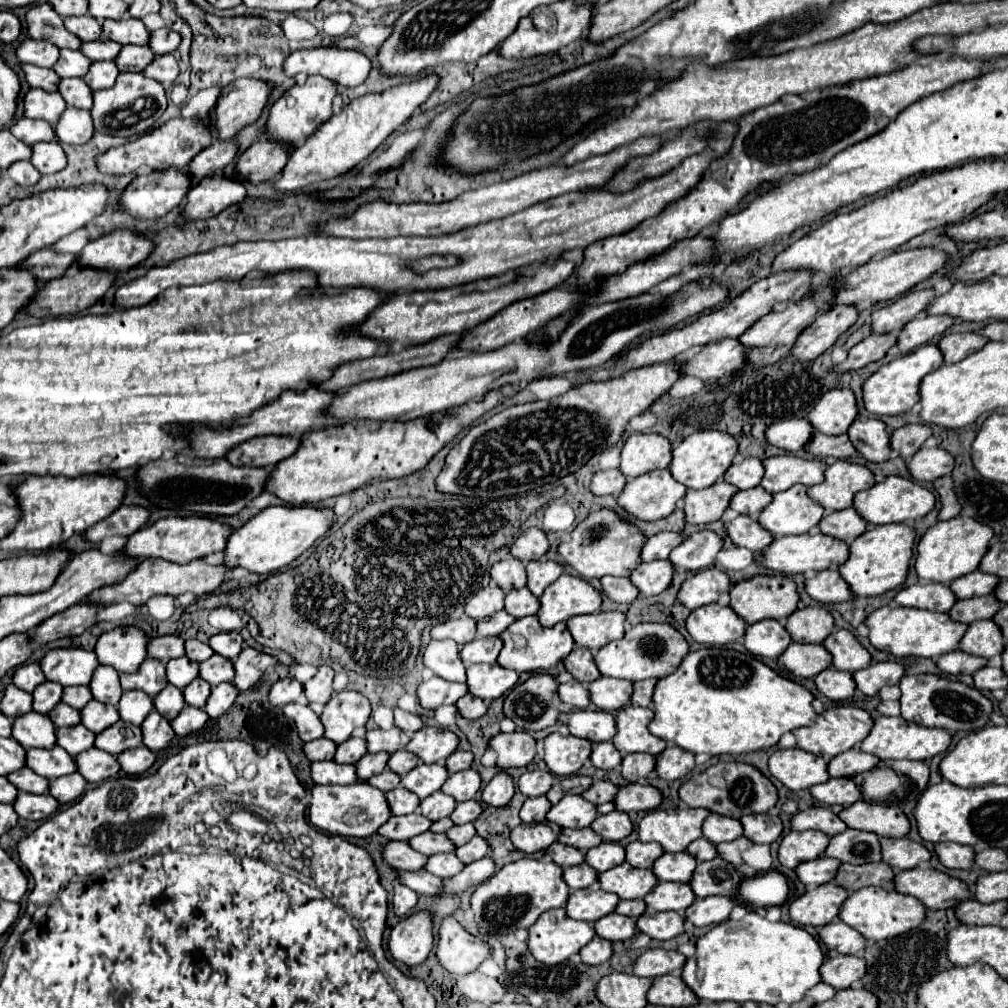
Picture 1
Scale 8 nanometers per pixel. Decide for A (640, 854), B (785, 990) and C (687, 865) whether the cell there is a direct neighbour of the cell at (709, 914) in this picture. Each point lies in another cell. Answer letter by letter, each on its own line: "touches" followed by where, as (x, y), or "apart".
A: apart
B: touches (718, 923)
C: apart

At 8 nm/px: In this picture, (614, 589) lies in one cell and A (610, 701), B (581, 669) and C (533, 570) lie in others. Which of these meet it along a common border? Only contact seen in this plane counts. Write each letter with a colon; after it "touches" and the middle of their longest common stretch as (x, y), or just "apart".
A: apart
B: apart
C: apart

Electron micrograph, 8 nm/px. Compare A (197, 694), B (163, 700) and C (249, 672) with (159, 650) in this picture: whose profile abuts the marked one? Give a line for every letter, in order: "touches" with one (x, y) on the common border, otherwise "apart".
A: apart
B: apart
C: apart

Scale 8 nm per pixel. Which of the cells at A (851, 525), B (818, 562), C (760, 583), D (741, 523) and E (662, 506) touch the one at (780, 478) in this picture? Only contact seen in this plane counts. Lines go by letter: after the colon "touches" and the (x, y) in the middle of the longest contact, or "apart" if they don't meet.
A: apart
B: apart
C: apart
D: apart
E: apart

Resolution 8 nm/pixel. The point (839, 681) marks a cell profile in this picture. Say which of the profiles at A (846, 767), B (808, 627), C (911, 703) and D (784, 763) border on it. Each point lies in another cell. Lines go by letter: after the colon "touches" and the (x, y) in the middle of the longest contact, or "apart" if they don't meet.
A: apart
B: apart
C: apart
D: apart

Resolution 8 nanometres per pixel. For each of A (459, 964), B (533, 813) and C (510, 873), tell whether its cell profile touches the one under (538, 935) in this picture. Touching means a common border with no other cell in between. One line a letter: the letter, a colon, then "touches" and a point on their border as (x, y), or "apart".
A: apart
B: apart
C: touches (543, 912)

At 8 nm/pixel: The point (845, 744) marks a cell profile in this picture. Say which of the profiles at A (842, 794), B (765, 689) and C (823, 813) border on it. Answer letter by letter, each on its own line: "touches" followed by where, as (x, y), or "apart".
A: apart
B: touches (805, 725)
C: apart

